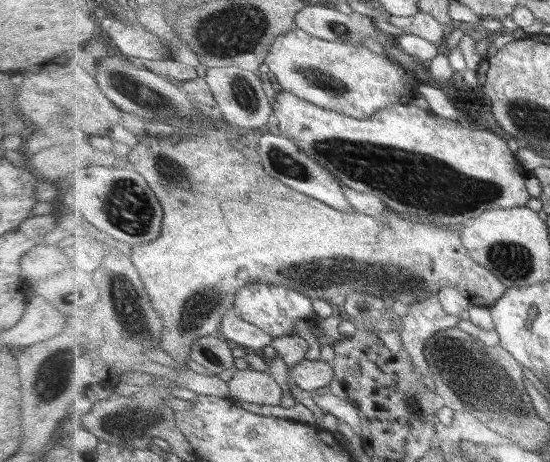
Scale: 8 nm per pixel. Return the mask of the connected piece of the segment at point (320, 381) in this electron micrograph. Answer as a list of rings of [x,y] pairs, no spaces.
[[[303,360],[295,367],[288,367],[288,375],[293,383],[296,383],[301,389],[313,393],[315,389],[328,387],[335,377],[335,368],[324,360]]]

